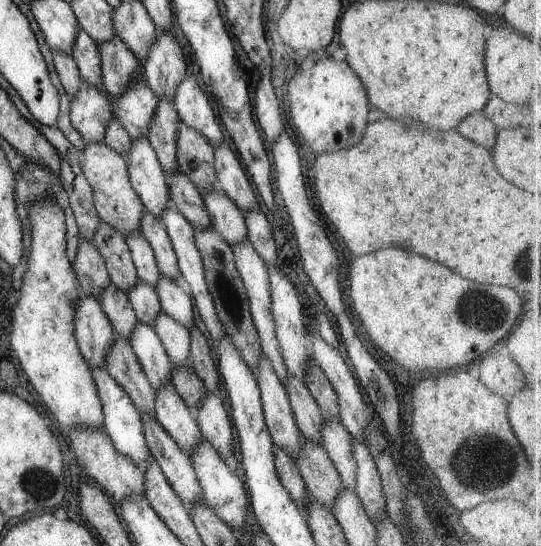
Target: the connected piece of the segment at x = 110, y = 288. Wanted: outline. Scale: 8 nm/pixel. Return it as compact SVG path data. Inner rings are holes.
M110 283L98 294L98 299L112 325L115 336L122 336L130 342L132 330L138 324L138 320L126 292L118 290L114 284Z

